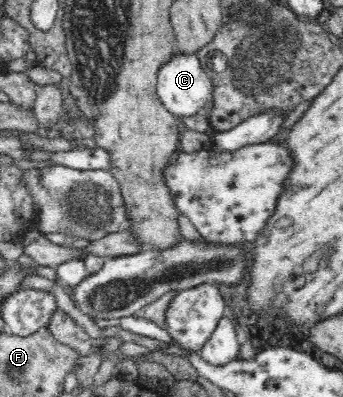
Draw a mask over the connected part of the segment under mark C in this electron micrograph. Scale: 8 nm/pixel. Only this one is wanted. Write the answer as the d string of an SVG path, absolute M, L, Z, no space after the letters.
M179 53L178 55L167 62L157 76L156 93L160 98L161 104L169 111L174 117L191 118L197 113L203 113L207 102L212 101L212 92L214 86L212 85L211 77L205 72L198 56L191 54Z

